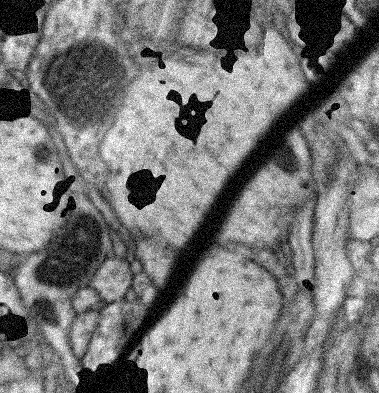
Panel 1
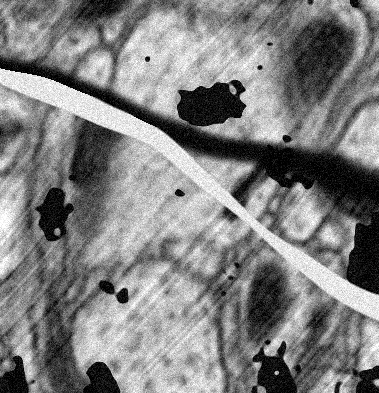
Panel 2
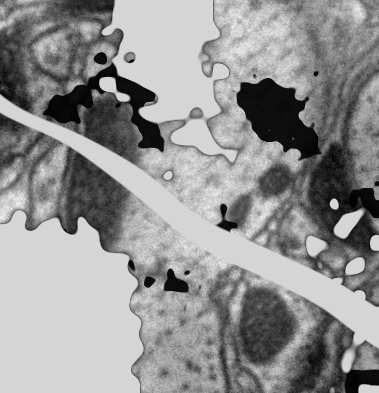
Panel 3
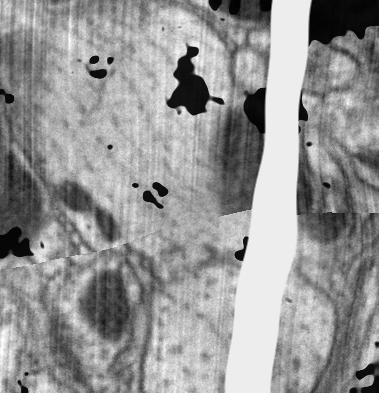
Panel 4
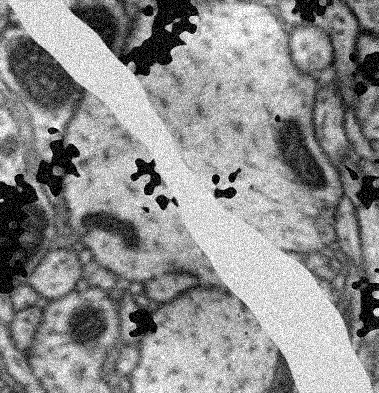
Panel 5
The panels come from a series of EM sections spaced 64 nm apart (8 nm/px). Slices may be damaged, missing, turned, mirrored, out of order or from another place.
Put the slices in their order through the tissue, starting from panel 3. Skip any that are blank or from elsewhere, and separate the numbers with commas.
3, 4, 2, 5, 1

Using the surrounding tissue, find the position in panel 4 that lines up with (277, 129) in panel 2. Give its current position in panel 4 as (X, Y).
(58, 108)

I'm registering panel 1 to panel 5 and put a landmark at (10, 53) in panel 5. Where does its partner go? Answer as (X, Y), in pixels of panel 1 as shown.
(44, 65)

